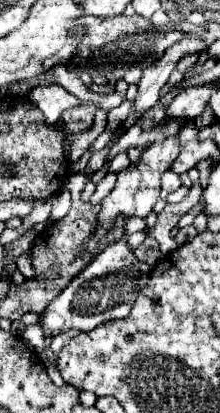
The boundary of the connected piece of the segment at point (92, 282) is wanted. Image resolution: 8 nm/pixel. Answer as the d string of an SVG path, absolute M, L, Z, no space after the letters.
M131 217L124 223L122 239L110 243L104 251L100 251L92 259L92 263L86 269L82 269L70 281L70 285L40 313L38 323L42 325L44 333L58 333L68 329L92 331L100 323L126 319L134 299L138 297L138 291L148 283L150 271L152 271L150 265L138 261L138 257L134 255L134 249L128 245L128 235L145 228L145 218Z

